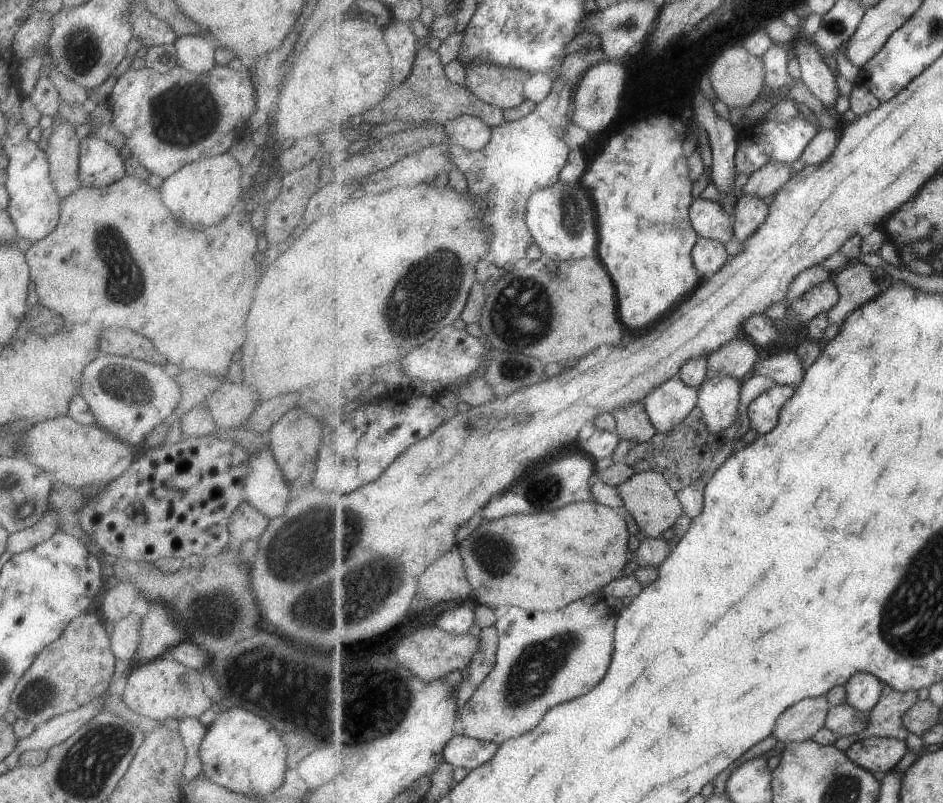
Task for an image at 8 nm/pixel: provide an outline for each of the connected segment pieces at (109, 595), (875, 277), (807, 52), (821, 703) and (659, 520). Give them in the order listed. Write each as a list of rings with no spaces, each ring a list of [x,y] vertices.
[[[119,583],[105,591],[101,600],[101,614],[105,620],[117,622],[131,613],[133,602],[140,596],[136,588],[129,583]]]
[[[861,263],[852,268],[840,268],[833,276],[841,300],[828,312],[830,322],[841,325],[853,310],[871,302],[894,281],[878,268]]]
[[[800,34],[795,46],[795,54],[801,66],[801,78],[804,83],[821,99],[826,106],[835,104],[839,90],[836,76],[825,63],[825,54],[817,48],[812,37]]]
[[[827,695],[818,697],[809,697],[790,706],[778,718],[773,736],[777,739],[778,746],[783,747],[795,742],[803,742],[812,738],[812,736],[826,726],[826,719],[832,704]]]
[[[657,471],[635,473],[627,482],[618,486],[624,500],[624,508],[635,520],[641,535],[661,537],[665,530],[671,530],[673,524],[680,520],[684,506],[677,491],[669,484],[668,478]]]

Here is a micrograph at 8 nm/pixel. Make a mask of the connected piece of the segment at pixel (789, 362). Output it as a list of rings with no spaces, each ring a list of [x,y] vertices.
[[[795,351],[760,359],[754,368],[754,374],[762,374],[772,378],[779,385],[789,386],[801,384],[806,373],[803,362]]]

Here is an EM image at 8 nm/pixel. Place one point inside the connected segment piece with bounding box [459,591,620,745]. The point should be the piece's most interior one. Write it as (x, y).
(543, 659)

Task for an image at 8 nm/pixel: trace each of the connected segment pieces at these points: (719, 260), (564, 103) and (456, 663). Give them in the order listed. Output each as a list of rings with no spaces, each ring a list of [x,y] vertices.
[[[700,237],[692,253],[702,279],[715,274],[731,257],[722,242],[705,237]]]
[[[555,79],[549,96],[547,96],[547,98],[545,98],[543,102],[540,102],[537,106],[535,106],[535,108],[533,108],[533,110],[531,111],[531,114],[524,116],[521,120],[515,122],[505,122],[501,126],[493,127],[492,141],[489,142],[489,144],[481,150],[470,151],[469,149],[466,149],[461,145],[450,145],[450,147],[448,148],[448,154],[450,155],[451,162],[463,171],[463,174],[465,174],[465,176],[467,177],[468,188],[471,194],[475,195],[478,198],[478,203],[482,208],[482,219],[486,224],[486,229],[488,230],[488,235],[490,236],[489,252],[485,255],[484,260],[481,261],[478,265],[477,273],[478,282],[484,285],[486,291],[488,291],[493,285],[495,285],[501,277],[504,277],[505,274],[511,272],[513,269],[517,268],[518,265],[524,263],[526,261],[525,254],[527,254],[527,248],[529,248],[531,244],[536,242],[534,236],[532,235],[532,232],[530,231],[530,228],[528,227],[527,222],[529,197],[531,197],[532,194],[536,192],[536,190],[557,184],[557,181],[559,180],[559,174],[561,174],[561,170],[563,170],[563,168],[567,166],[567,158],[569,158],[569,152],[571,152],[571,148],[567,146],[567,142],[565,142],[565,138],[563,138],[563,128],[567,128],[567,126],[569,126],[571,122],[573,123],[573,120],[569,121],[569,108],[571,108],[571,88],[573,88],[573,85],[571,83],[565,82],[565,80]]]
[[[436,622],[423,625],[416,631],[405,635],[396,643],[393,650],[394,660],[406,666],[412,673],[427,682],[445,678],[454,670],[461,669],[466,672],[467,664],[471,664],[473,657],[480,649],[479,636],[461,633],[455,634],[443,630]]]

